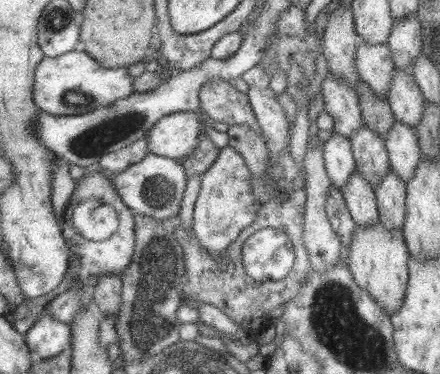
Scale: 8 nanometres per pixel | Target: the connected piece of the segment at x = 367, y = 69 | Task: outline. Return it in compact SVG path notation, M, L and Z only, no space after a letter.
M361 41L356 50L355 66L361 80L368 83L378 97L388 96L395 65L387 44L367 44Z

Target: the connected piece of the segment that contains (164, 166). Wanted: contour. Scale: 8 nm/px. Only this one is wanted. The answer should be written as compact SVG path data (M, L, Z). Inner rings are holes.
M146 154L138 164L132 164L122 172L108 173L108 179L116 187L116 191L122 200L132 208L135 213L146 214L156 218L160 223L166 218L173 218L181 209L185 190L189 185L186 180L186 171L177 159L158 156L157 154Z

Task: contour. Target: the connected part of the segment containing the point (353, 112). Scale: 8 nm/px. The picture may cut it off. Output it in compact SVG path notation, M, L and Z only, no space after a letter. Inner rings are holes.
M330 72L322 81L321 89L324 109L334 120L334 132L352 140L352 135L364 126L357 90Z

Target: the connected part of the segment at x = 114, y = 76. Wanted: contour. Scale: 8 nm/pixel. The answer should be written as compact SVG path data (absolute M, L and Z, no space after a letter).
M70 52L58 58L46 58L43 64L40 64L36 70L36 103L40 105L40 109L44 112L54 114L57 116L77 116L80 114L87 114L88 112L96 110L126 98L130 94L134 94L135 79L128 73L128 68L108 68L103 67L95 60L91 54L84 52Z

